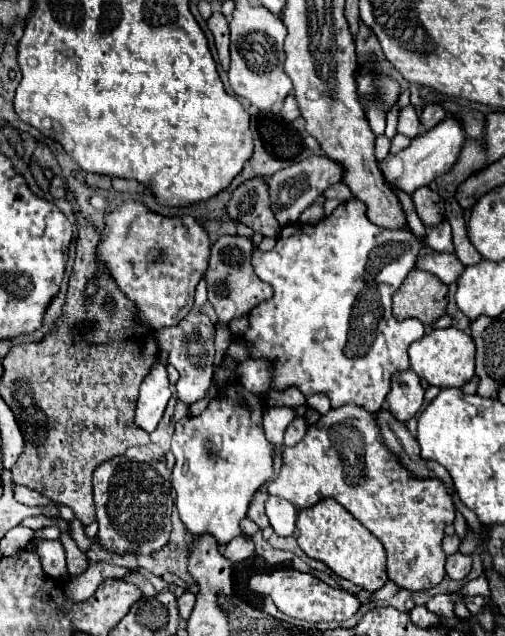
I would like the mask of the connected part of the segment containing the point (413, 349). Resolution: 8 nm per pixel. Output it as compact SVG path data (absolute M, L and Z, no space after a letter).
M453 326L441 330L429 330L423 338L415 340L409 346L409 360L411 360L411 370L419 378L425 378L431 386L461 388L475 374L475 344L469 334Z

